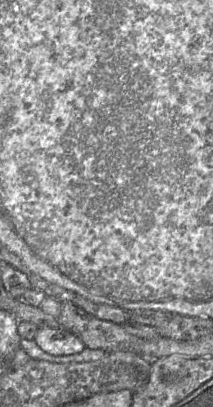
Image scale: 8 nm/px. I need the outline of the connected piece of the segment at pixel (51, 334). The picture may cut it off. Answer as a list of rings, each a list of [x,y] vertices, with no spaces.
[[[38,327],[33,340],[44,352],[53,356],[74,355],[86,348],[77,336],[64,329]]]

